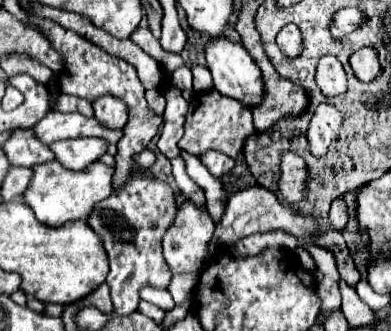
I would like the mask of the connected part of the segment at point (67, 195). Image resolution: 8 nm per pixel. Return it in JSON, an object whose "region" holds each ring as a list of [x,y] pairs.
{"region":[[[57,161],[33,165],[31,169],[33,169],[33,177],[23,193],[23,199],[33,209],[37,221],[49,227],[59,227],[67,221],[87,217],[93,203],[109,197],[111,177],[115,171],[113,167],[107,167],[105,163],[91,163],[83,171],[71,171],[71,169],[61,167]]]}

